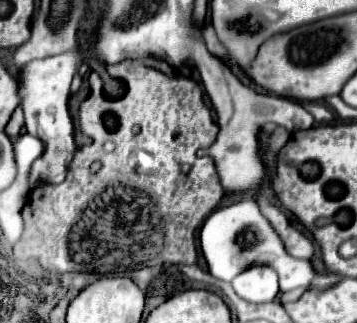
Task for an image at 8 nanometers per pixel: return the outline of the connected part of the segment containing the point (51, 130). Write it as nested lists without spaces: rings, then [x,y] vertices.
[[[75,49],[55,57],[31,61],[31,65],[27,65],[21,73],[19,93],[23,97],[21,107],[25,111],[27,133],[39,137],[45,143],[45,153],[31,167],[31,187],[39,183],[61,183],[67,175],[67,165],[77,148],[73,141],[73,123],[69,117],[67,99],[69,99],[71,79],[81,63],[85,63],[85,55],[81,49]]]

